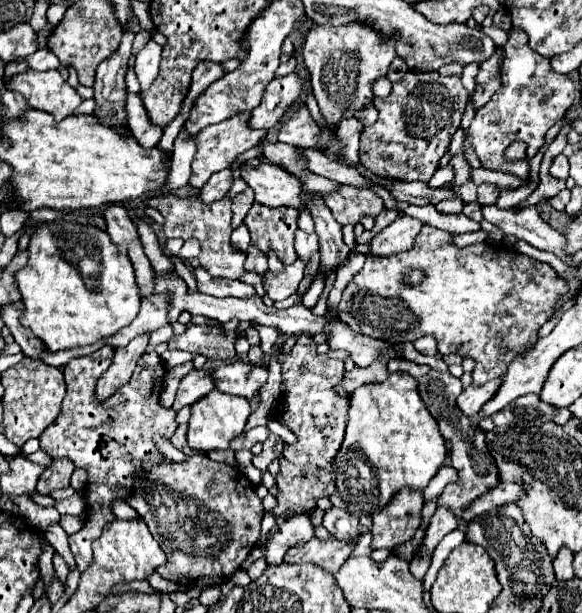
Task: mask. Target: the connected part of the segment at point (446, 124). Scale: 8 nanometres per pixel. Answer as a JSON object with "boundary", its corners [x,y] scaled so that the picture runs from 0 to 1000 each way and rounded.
{"boundary":[[[711,114],[698,117],[698,124],[691,131],[677,134],[670,157],[649,160],[643,166],[653,189],[649,189],[646,202],[629,209],[619,222],[622,268],[649,287],[670,287],[670,290],[684,290],[694,297],[708,297],[708,294],[735,297],[742,290],[742,284],[753,277],[753,261],[766,251],[777,219],[790,206],[790,196],[794,196],[794,186],[801,176],[801,163],[804,163],[804,150],[797,147],[790,124],[766,127],[766,124],[756,124],[753,117],[711,117]]]}

